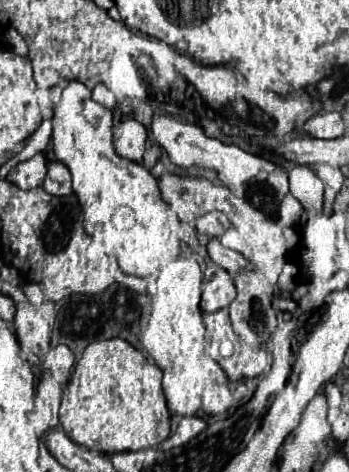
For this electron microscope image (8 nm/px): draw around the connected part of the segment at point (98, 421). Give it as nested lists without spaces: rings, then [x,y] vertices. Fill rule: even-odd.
[[[126,340],[90,342],[62,390],[60,426],[70,440],[92,452],[146,450],[170,436],[170,412],[162,392],[162,372]]]

